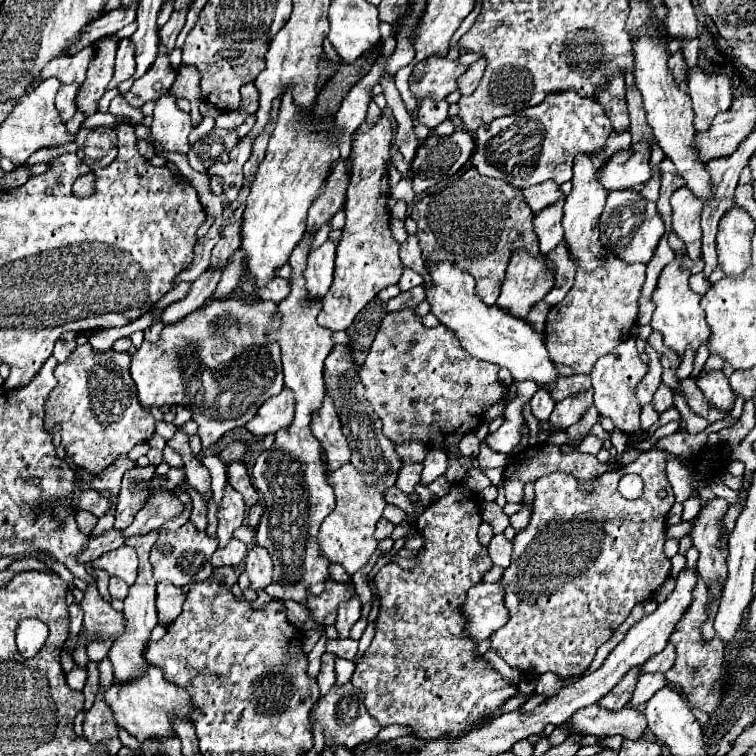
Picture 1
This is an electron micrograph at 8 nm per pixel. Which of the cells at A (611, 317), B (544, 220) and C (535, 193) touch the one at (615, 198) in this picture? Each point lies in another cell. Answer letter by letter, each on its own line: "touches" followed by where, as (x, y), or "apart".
A: touches (605, 246)
B: apart
C: apart

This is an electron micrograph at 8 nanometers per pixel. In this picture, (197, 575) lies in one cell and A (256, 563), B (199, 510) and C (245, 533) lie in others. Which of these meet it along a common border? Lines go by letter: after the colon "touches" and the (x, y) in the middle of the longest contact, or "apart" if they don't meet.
A: apart
B: touches (195, 526)
C: apart

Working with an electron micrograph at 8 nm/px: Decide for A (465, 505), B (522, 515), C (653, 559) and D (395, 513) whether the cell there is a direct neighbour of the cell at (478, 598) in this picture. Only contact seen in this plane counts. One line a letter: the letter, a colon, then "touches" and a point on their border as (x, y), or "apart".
A: touches (462, 615)
B: apart
C: touches (505, 607)
D: apart

